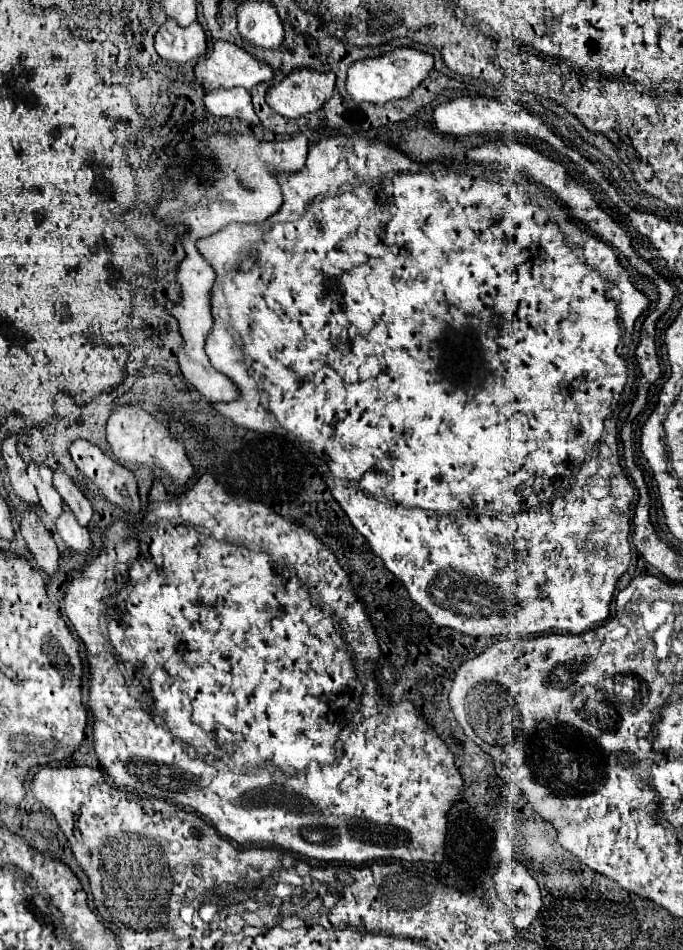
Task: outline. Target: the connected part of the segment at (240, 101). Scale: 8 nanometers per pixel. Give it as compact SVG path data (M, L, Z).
M218 88L214 94L206 94L206 110L220 118L238 118L252 126L260 124L252 108L250 94L244 92L244 88Z

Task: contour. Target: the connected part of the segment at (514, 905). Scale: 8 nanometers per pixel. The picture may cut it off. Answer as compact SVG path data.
M516 860L502 862L494 874L494 884L500 902L514 922L514 928L528 928L542 906L538 884L530 872Z

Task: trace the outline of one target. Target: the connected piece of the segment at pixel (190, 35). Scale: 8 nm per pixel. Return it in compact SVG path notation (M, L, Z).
M166 20L156 32L154 48L160 58L176 64L186 64L206 54L204 30L198 22L190 24L188 28L180 28L174 20Z

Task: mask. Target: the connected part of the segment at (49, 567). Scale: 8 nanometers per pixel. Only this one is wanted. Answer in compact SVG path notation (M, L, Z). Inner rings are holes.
M26 512L22 516L20 532L36 562L36 568L52 578L58 572L58 558L60 558L52 534L44 528L44 524L34 512Z

